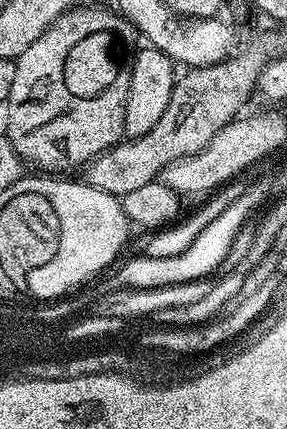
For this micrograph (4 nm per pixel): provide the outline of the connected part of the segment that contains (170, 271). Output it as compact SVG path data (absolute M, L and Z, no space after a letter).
M251 195L243 196L242 199L237 199L237 202L223 206L225 208L221 209L204 228L202 226L198 229L188 248L179 254L165 258L153 258L135 254L132 255L132 260L125 261L126 259L124 259L110 273L112 276L107 280L106 291L121 291L123 288L149 290L150 288L173 286L174 284L189 282L193 279L210 277L213 273L211 271L223 259L228 259L234 236L248 223L247 204L251 204Z

